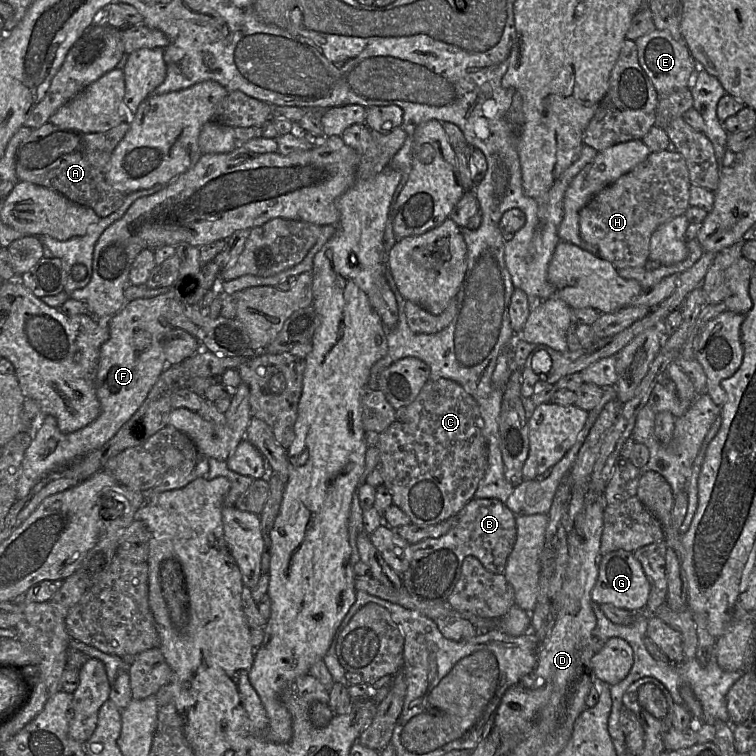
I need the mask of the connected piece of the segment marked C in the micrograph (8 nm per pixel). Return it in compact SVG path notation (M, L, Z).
M450 379L427 381L412 403L396 410L393 423L379 434L378 449L384 485L392 495L393 504L410 518L411 523L418 526L439 524L456 516L474 498L488 467L483 426L476 400Z

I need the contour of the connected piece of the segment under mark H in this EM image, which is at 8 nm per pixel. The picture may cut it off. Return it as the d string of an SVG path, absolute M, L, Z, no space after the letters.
M663 150L658 152L651 152L651 154L641 163L639 163L636 167L634 167L628 173L619 177L615 182L608 185L600 192L598 192L589 203L582 208L579 214L579 229L581 238L588 244L594 246L597 249L597 255L601 258L609 261L613 264L617 269L622 268L638 268L644 267L646 262L649 260L649 247L650 247L650 239L654 231L663 223L666 223L678 216L682 216L686 213L688 208L690 207L689 198L690 198L690 178L689 171L686 166L685 160L681 154L678 152L670 152L669 150Z

